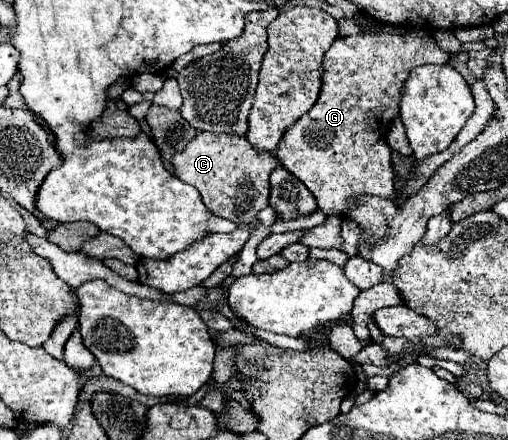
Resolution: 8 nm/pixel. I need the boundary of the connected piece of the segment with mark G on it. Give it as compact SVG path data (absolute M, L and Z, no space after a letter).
M419 29L405 35L365 33L337 39L323 57L319 99L285 131L277 159L305 183L327 215L345 213L347 201L363 195L389 199L395 187L383 121L393 121L399 113L405 81L415 67L447 61L449 53L437 47L431 33Z

